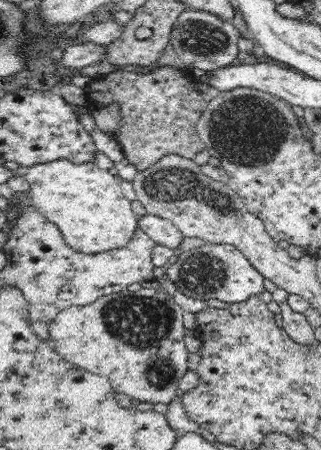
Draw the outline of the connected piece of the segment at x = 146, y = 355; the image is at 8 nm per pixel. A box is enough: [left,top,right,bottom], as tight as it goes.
[49,290,189,404]

